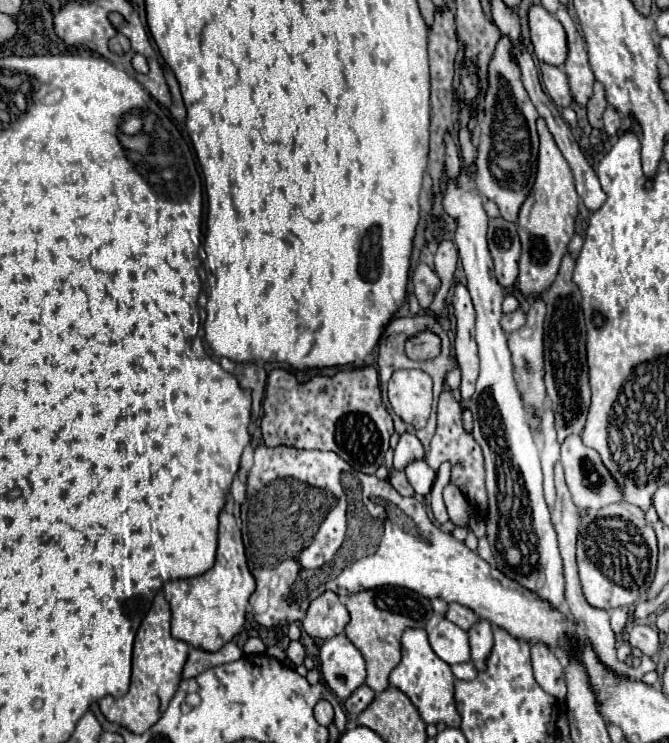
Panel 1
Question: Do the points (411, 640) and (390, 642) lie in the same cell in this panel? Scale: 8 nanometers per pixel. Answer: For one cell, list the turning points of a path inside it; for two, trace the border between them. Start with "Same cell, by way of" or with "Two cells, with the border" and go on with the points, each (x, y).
Two cells, with the border (389, 687), (388, 678), (390, 677), (390, 672), (394, 670), (394, 668), (400, 663), (401, 660), (402, 634), (408, 628), (426, 627)

